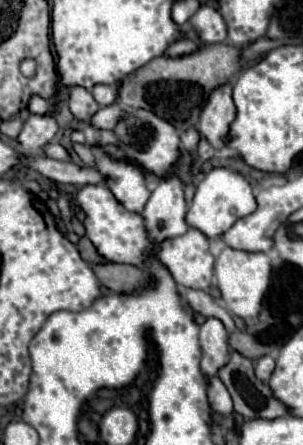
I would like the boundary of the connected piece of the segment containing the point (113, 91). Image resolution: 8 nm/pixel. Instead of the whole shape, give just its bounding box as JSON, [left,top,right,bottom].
[91,83,121,107]

